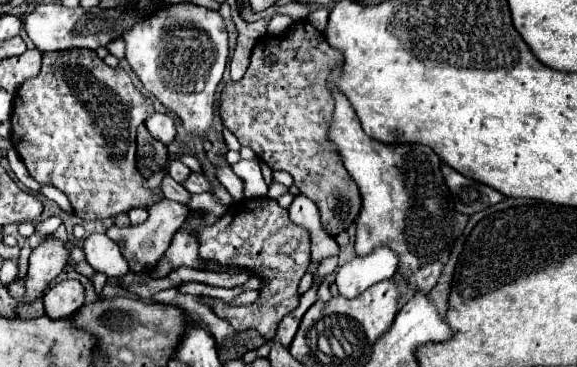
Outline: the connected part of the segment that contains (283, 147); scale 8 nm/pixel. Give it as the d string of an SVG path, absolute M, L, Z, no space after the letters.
M297 21L281 37L263 35L261 43L255 45L251 55L251 65L241 81L227 81L219 97L219 113L223 125L239 139L241 145L251 147L259 159L263 159L273 171L287 171L295 179L299 191L307 195L321 213L323 229L337 237L339 231L347 231L359 211L361 211L361 193L347 173L343 161L339 159L337 147L329 141L329 127L333 117L333 97L325 87L327 73L331 67L341 63L345 57L339 49L331 47L321 31L317 31L309 21Z

